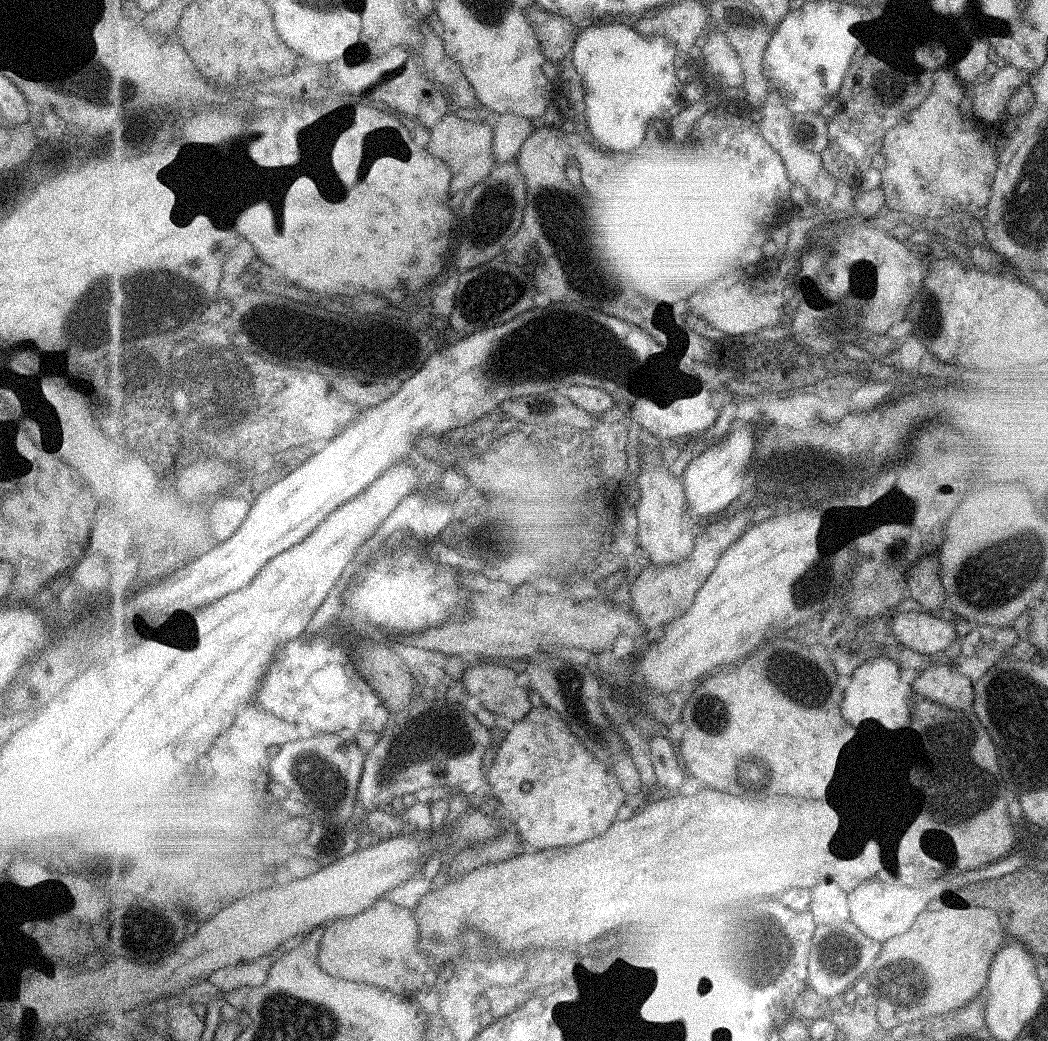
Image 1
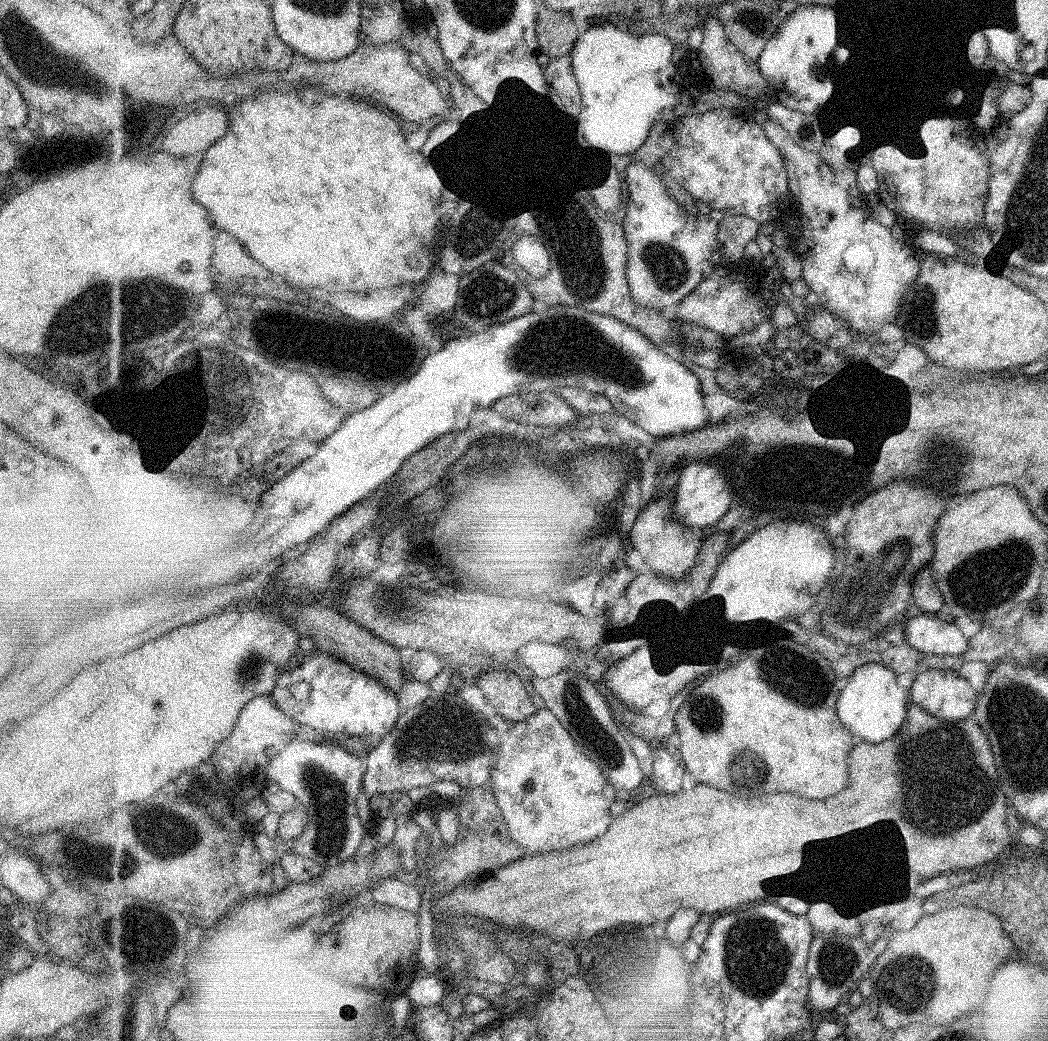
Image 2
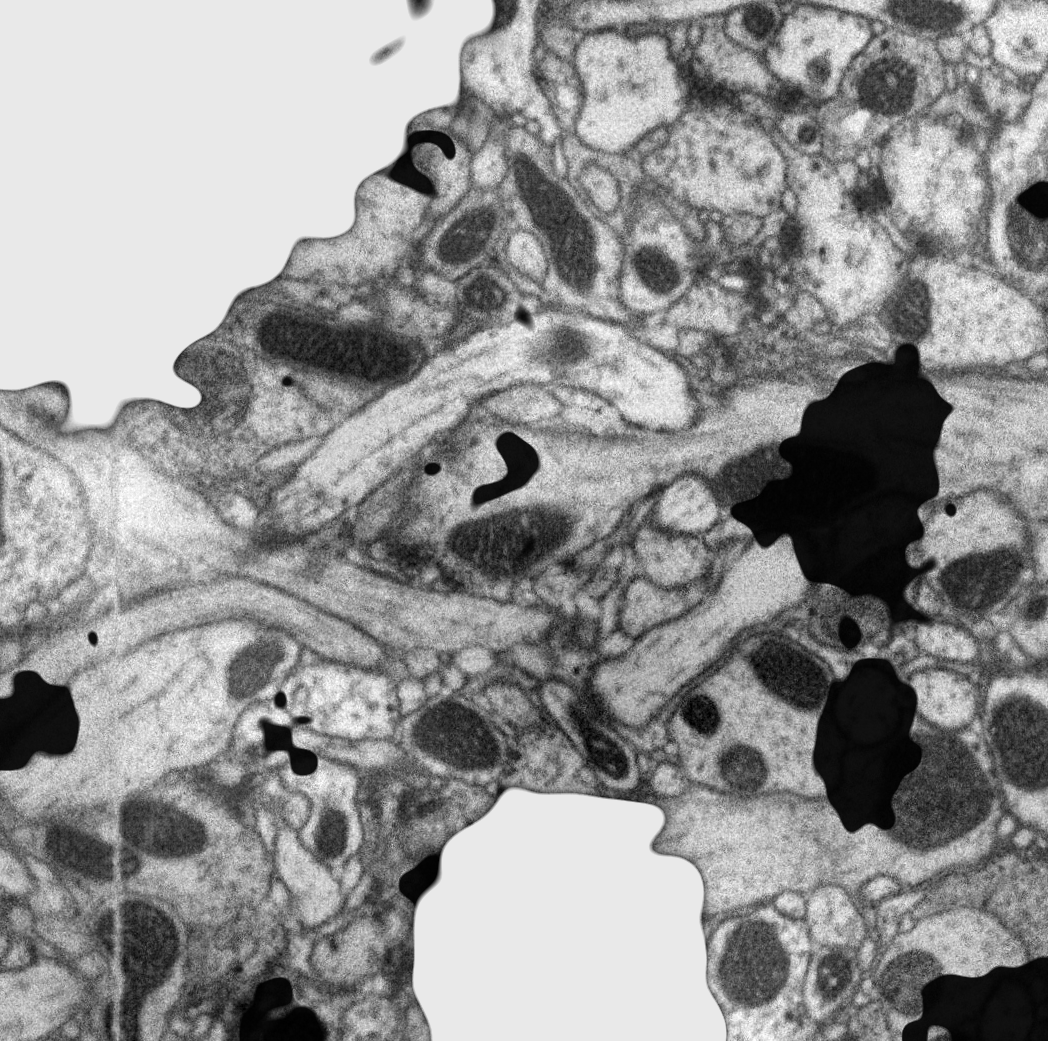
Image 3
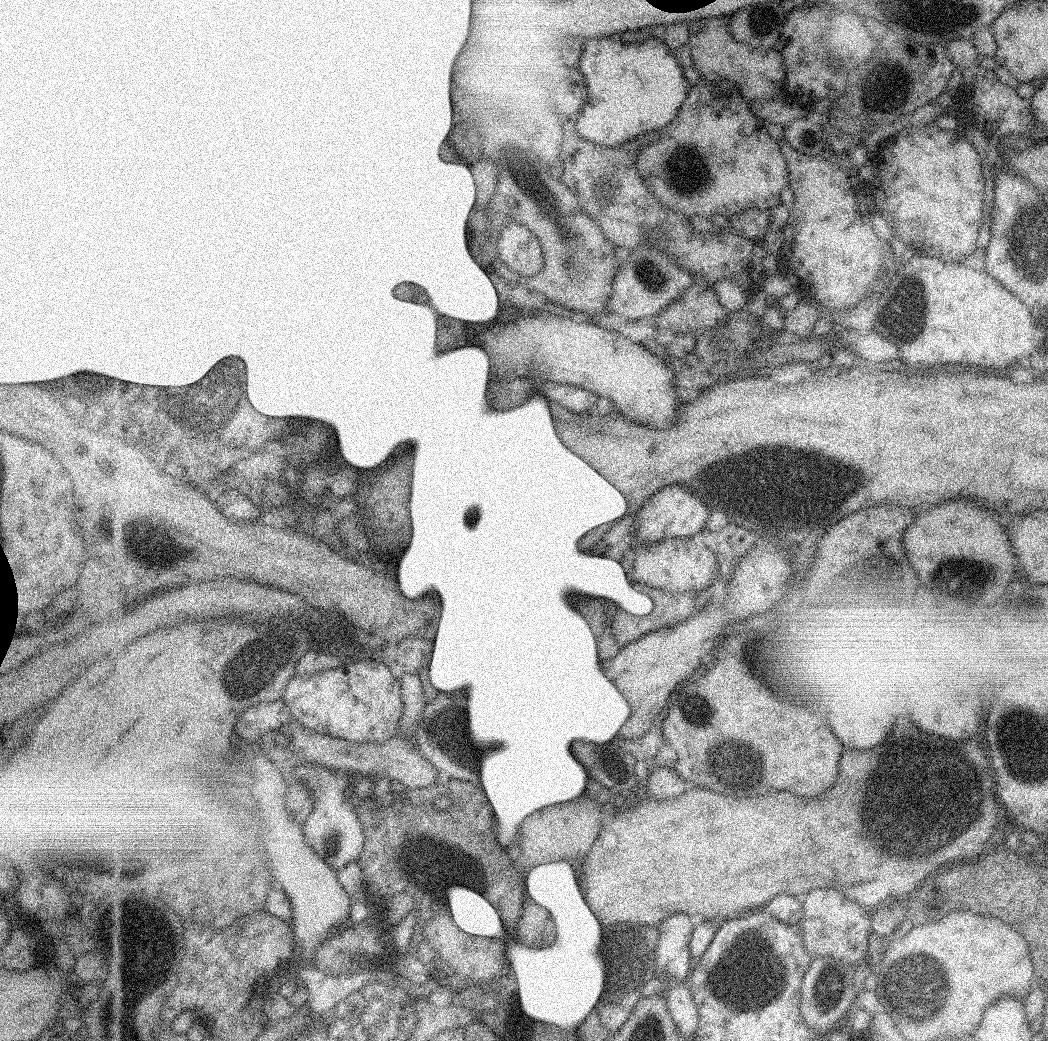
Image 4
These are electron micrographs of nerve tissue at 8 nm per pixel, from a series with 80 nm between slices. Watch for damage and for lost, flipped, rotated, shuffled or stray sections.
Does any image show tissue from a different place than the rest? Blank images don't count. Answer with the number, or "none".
none

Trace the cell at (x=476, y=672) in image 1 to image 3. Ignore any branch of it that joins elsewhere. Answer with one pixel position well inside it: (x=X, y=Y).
(x=509, y=700)

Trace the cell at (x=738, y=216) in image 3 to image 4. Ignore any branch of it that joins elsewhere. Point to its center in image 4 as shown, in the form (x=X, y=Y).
(x=752, y=224)

